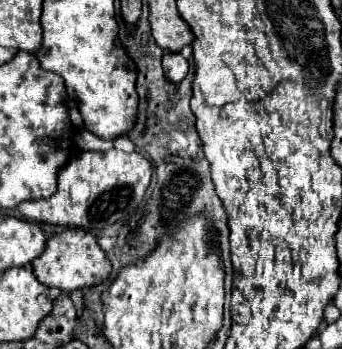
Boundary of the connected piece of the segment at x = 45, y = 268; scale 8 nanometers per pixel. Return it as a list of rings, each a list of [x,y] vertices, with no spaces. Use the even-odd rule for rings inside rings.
[[[64,229],[62,233],[56,233],[50,241],[48,247],[44,249],[44,255],[32,263],[34,275],[40,283],[46,287],[58,287],[64,291],[76,291],[92,285],[100,285],[110,277],[112,263],[106,257],[106,253],[100,249],[96,237],[90,231],[84,229]]]

